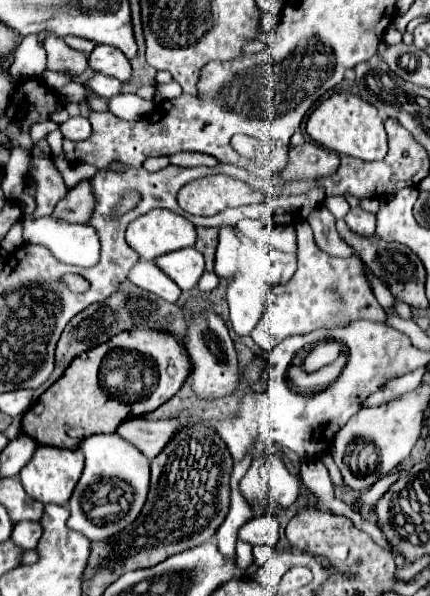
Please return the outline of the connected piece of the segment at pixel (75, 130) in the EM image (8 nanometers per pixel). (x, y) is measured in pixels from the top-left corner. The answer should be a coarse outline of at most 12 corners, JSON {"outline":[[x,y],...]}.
{"outline":[[70,117],[60,131],[70,141],[84,141],[92,127],[86,117]]}

